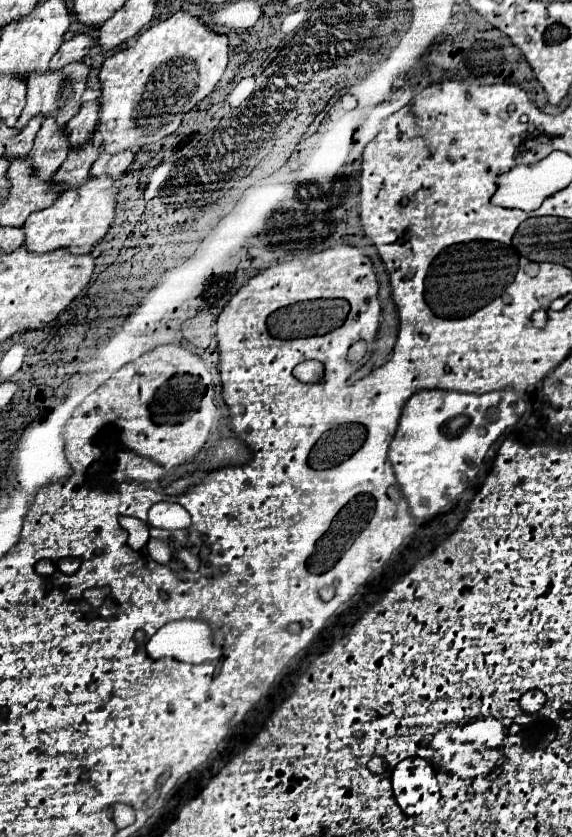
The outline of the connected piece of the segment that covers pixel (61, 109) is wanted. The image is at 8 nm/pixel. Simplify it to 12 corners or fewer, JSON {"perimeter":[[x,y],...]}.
{"perimeter":[[70,63],[26,79],[16,123],[36,117],[64,127],[80,109],[88,67]]}

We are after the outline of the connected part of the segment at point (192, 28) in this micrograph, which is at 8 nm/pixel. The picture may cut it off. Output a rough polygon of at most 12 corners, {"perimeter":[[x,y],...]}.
{"perimeter":[[178,11],[100,69],[106,153],[172,135],[228,65]]}

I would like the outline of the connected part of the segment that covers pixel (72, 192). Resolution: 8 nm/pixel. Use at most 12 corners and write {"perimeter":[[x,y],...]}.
{"perimeter":[[88,179],[24,223],[24,247],[80,255],[114,221],[116,183]]}

